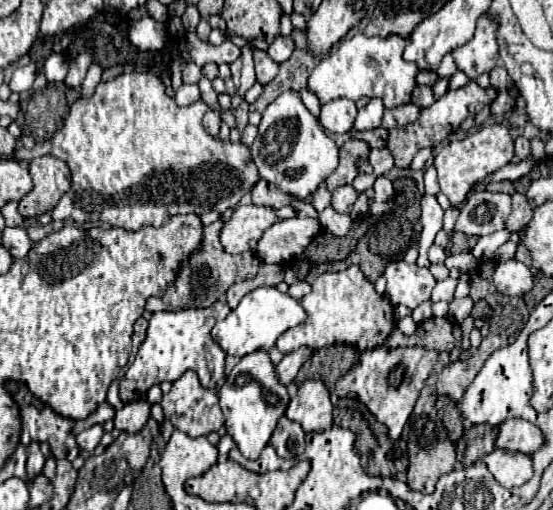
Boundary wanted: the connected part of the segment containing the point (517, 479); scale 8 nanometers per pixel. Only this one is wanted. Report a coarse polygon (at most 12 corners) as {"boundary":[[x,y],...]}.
{"boundary":[[496,448],[484,456],[506,488],[532,478],[532,458]]}

